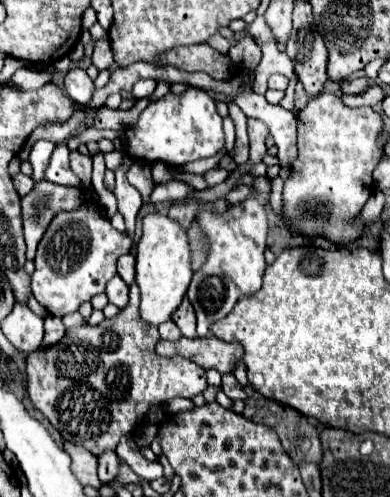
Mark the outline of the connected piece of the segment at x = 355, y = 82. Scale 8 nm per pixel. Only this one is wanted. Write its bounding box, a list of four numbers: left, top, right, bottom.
[340,77,370,95]

